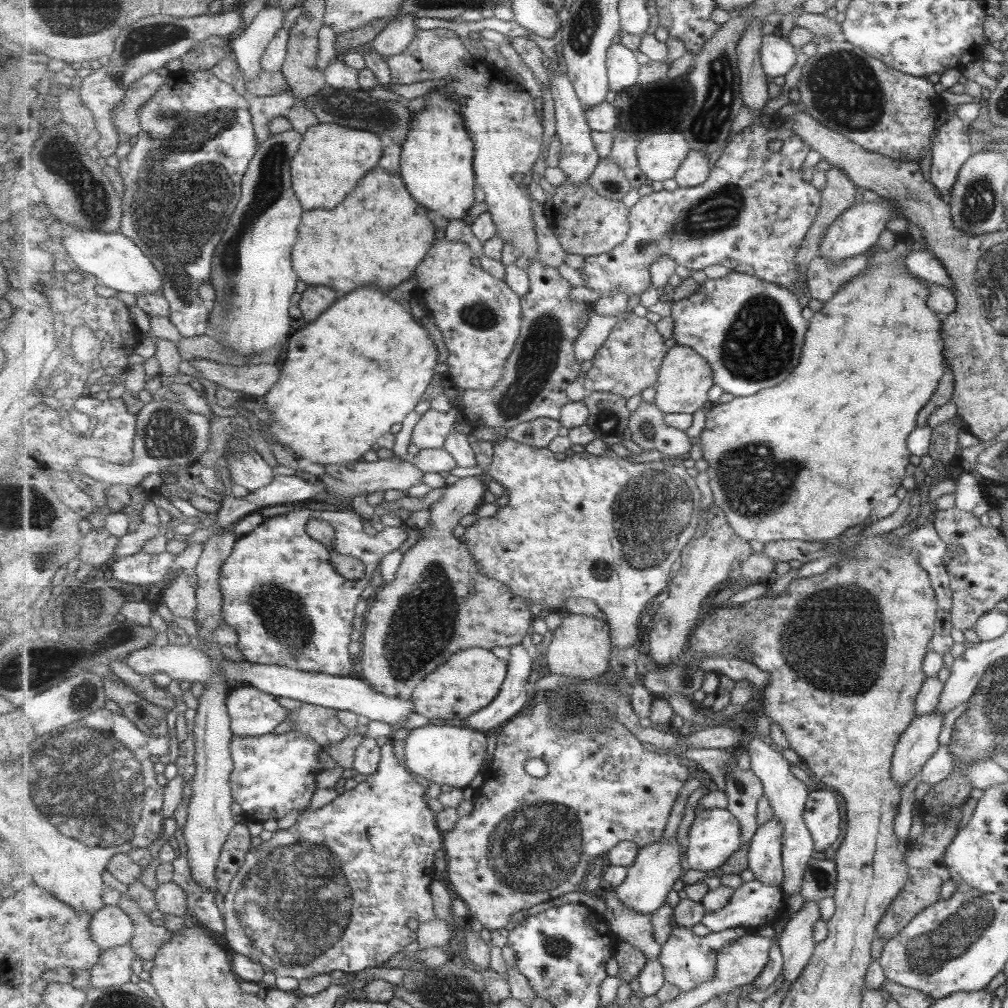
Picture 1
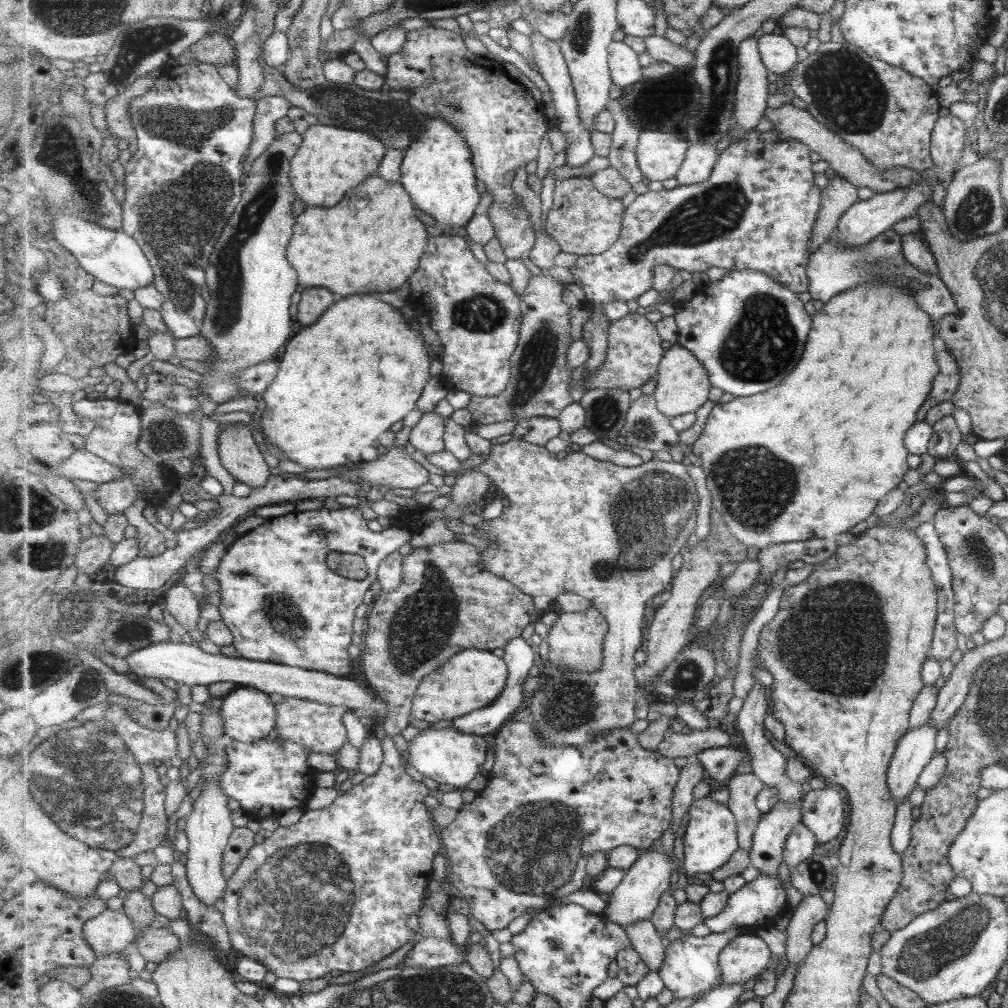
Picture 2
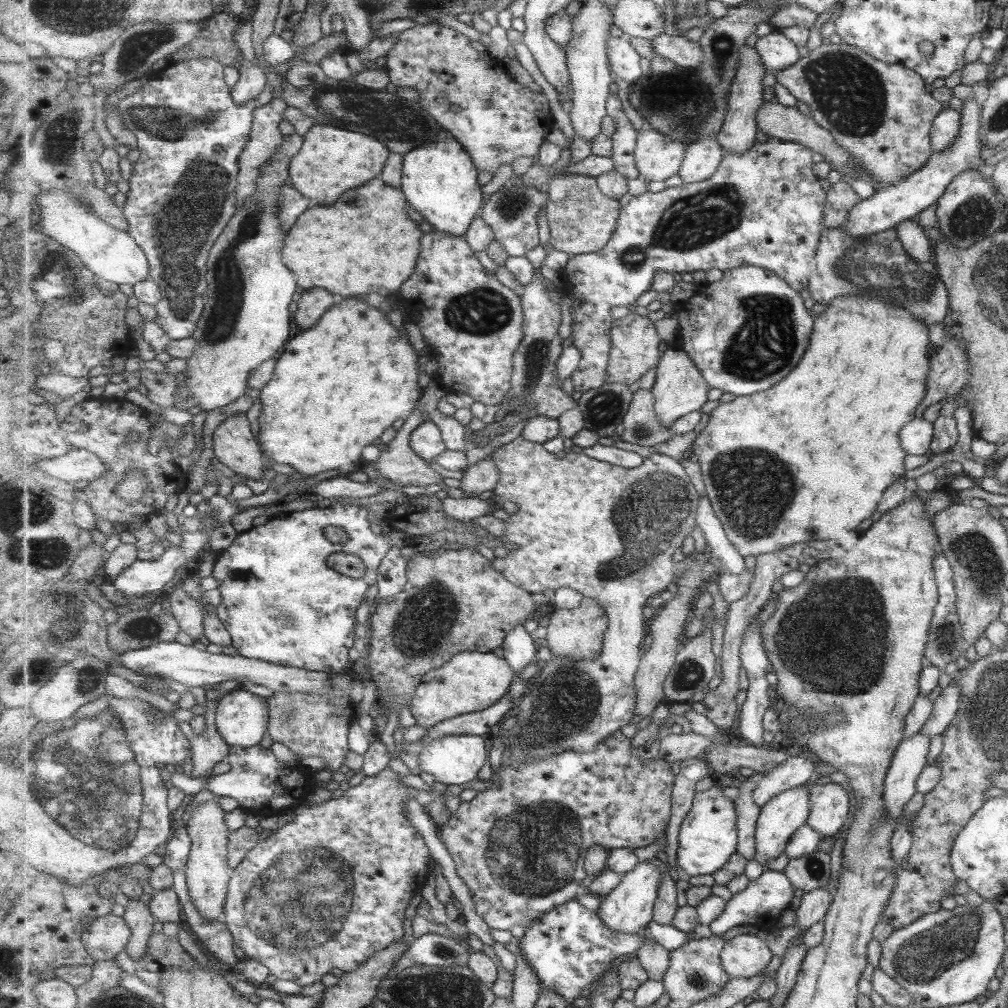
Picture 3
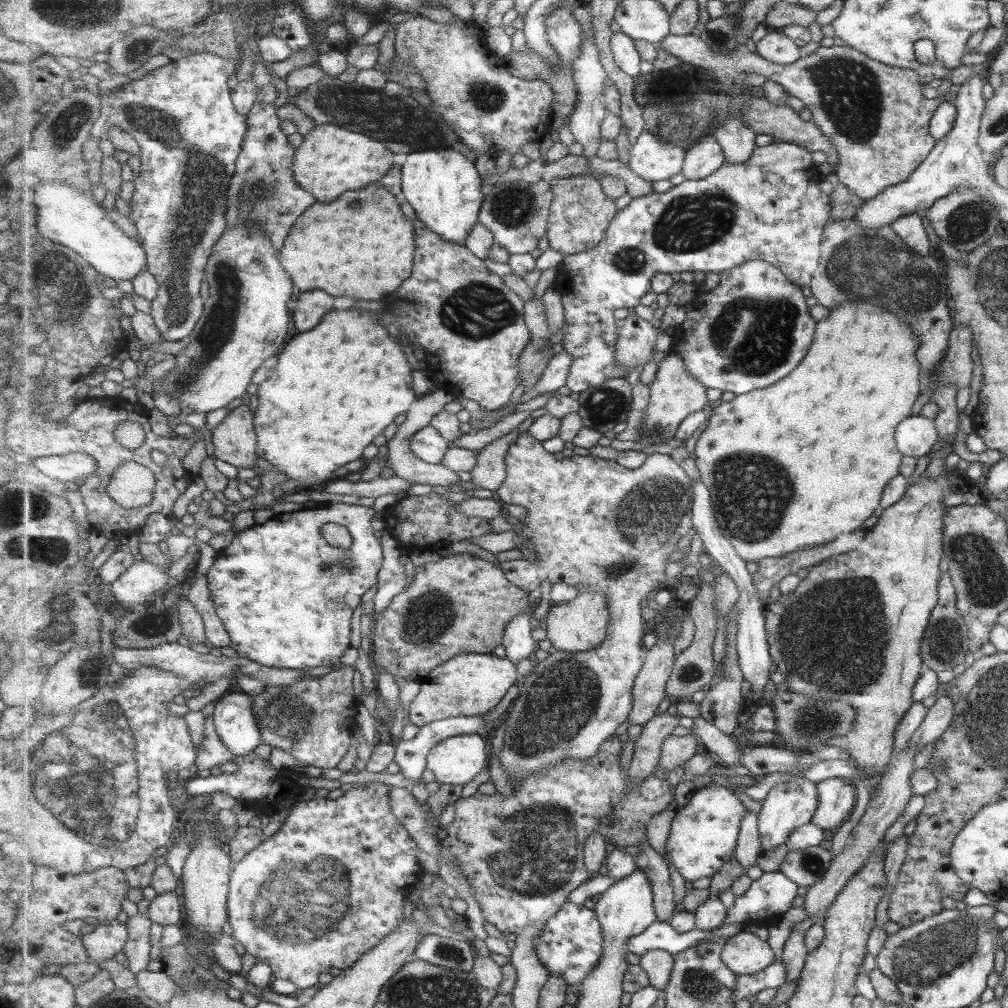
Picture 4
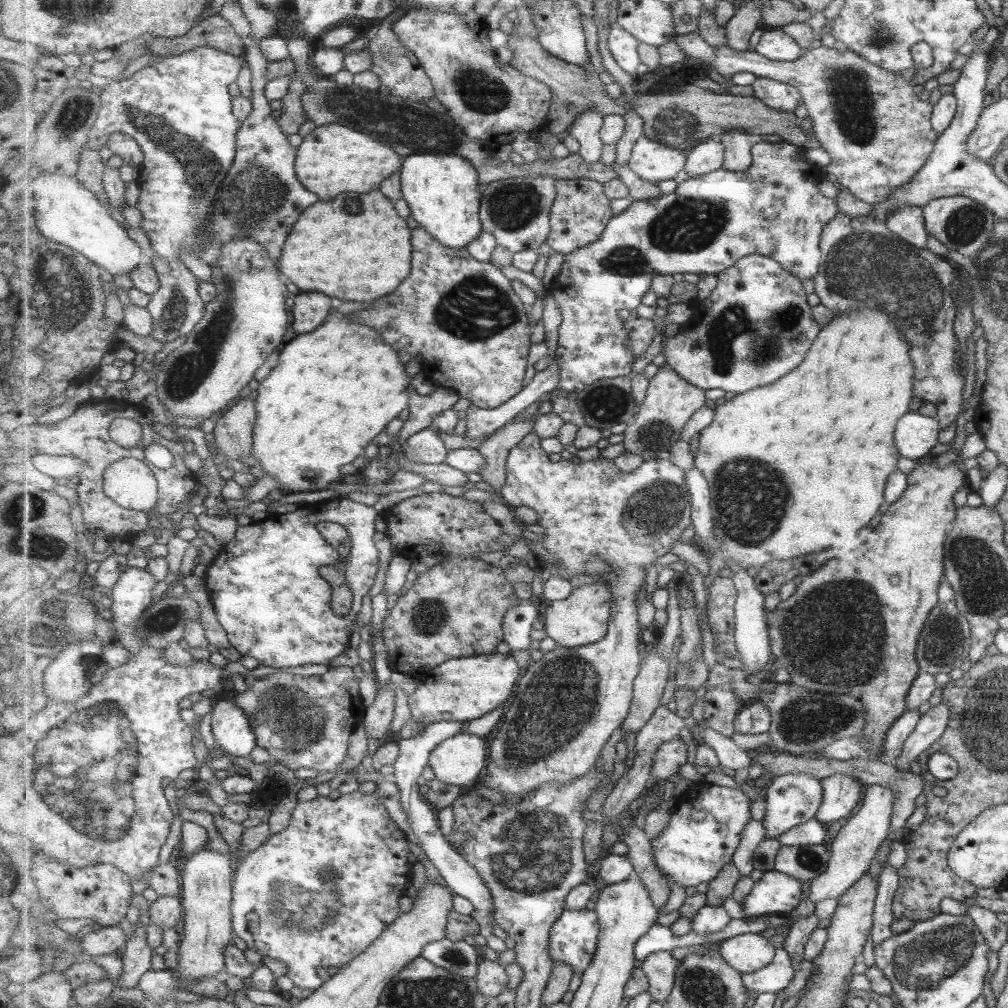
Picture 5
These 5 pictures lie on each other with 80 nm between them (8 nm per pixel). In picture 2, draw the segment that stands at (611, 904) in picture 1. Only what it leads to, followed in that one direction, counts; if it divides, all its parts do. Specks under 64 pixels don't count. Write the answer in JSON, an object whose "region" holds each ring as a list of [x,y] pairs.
{"region":[[[652,918],[633,921],[624,926],[624,931],[650,970],[659,971],[664,965],[668,944],[653,924]]]}

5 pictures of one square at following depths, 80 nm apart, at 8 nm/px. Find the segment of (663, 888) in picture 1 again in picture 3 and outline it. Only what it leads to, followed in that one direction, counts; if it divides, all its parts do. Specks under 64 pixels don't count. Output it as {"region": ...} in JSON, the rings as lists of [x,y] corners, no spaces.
{"region":[[[642,861],[635,870],[624,876],[619,887],[615,888],[607,897],[600,898],[598,912],[613,930],[624,933],[637,933],[654,920],[654,910],[657,898],[660,896],[660,887],[663,883],[663,872],[651,861]]]}

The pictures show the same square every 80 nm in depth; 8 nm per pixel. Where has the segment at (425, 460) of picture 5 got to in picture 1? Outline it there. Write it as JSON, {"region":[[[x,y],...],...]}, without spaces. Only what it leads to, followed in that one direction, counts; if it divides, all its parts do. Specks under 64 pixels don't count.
{"region":[[[452,407],[448,412],[429,409],[415,426],[412,443],[419,449],[443,448],[457,422],[457,413],[461,413],[458,407]]]}

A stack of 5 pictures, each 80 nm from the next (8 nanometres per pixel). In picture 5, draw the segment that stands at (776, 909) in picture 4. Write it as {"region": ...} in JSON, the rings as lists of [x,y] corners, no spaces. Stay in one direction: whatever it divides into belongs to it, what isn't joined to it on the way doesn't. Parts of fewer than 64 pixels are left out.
{"region":[[[764,872],[752,894],[741,902],[746,918],[770,914],[785,915],[801,904],[804,899],[803,883],[783,872]]]}

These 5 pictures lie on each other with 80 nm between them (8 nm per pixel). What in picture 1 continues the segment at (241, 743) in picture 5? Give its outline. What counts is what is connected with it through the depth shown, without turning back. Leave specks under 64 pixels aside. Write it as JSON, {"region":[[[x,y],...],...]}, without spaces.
{"region":[[[249,685],[231,692],[228,709],[234,736],[269,735],[279,724],[288,720],[290,712],[279,704],[277,697]]]}

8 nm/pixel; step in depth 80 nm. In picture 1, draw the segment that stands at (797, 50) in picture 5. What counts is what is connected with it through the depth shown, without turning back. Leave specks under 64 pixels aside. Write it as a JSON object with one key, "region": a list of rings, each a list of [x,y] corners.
{"region":[[[765,35],[761,52],[761,63],[768,76],[787,76],[797,62],[797,48],[781,36]]]}

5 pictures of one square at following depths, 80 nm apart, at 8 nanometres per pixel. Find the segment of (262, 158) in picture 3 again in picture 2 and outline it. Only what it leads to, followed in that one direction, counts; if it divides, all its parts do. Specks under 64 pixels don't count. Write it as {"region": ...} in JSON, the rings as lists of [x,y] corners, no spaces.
{"region":[[[265,97],[256,101],[257,105],[257,114],[254,118],[254,131],[256,132],[256,136],[254,136],[254,141],[252,144],[252,154],[248,157],[248,166],[246,166],[246,176],[244,176],[244,180],[248,177],[250,173],[250,168],[252,167],[253,161],[260,157],[263,152],[269,148],[269,145],[280,135],[275,130],[275,124],[277,124],[277,120],[281,120],[281,118],[285,118],[288,116],[289,110],[291,110],[292,102],[288,98],[283,97]]]}

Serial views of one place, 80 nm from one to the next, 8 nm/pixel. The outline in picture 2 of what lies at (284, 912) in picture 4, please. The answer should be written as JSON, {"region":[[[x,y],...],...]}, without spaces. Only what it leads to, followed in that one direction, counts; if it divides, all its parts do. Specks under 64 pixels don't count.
{"region":[[[386,736],[382,744],[385,762],[377,774],[367,777],[362,783],[339,795],[332,805],[321,810],[304,810],[298,823],[285,828],[281,826],[268,834],[262,843],[256,844],[248,852],[244,862],[228,882],[220,909],[232,940],[232,948],[243,956],[254,958],[263,966],[268,966],[269,972],[279,978],[292,978],[300,983],[304,980],[328,977],[329,972],[333,970],[359,972],[391,956],[415,938],[415,931],[407,926],[407,920],[409,916],[419,914],[429,903],[427,895],[429,882],[433,879],[433,860],[443,844],[439,835],[440,829],[433,822],[431,810],[423,804],[425,798],[430,796],[431,790],[407,774],[404,766],[406,755],[401,755],[395,748],[391,737]]]}

